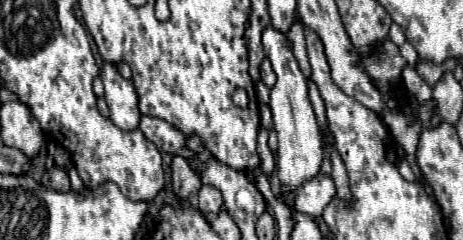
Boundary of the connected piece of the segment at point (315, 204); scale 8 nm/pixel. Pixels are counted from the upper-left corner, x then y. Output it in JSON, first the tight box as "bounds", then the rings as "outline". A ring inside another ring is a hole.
{"bounds":[295,174,335,218],"outline":[[[317,174],[313,180],[303,184],[295,194],[295,208],[317,218],[323,214],[325,206],[335,198],[335,182],[327,174]]]}

